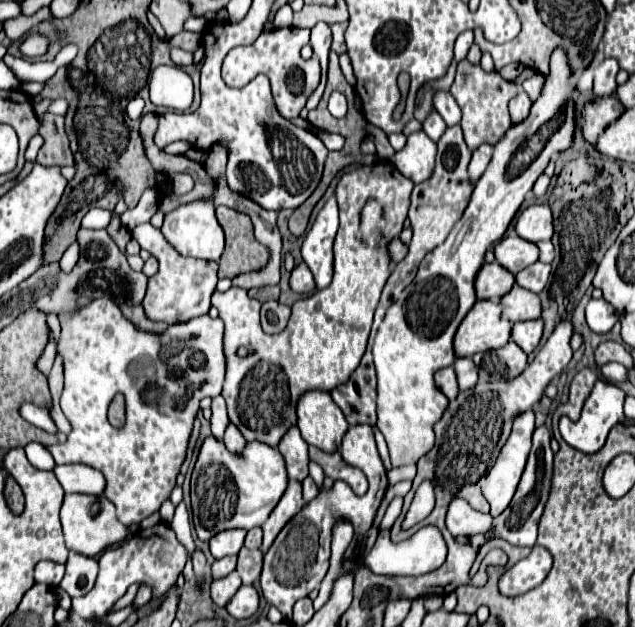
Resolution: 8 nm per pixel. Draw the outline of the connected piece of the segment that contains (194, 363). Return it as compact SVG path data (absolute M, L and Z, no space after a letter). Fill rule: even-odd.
M107 297L95 299L81 311L61 317L59 353L63 355L64 389L60 406L73 425L67 441L59 447L49 447L57 465L83 463L105 475L103 495L115 503L117 517L125 525L139 525L145 517L161 509L175 489L175 479L187 455L187 443L193 431L193 421L203 397L221 395L225 379L223 353L223 321L209 315L191 319L181 325L171 325L165 335L137 331ZM123 393L127 399L127 423L115 429L107 421L107 409L113 395Z

